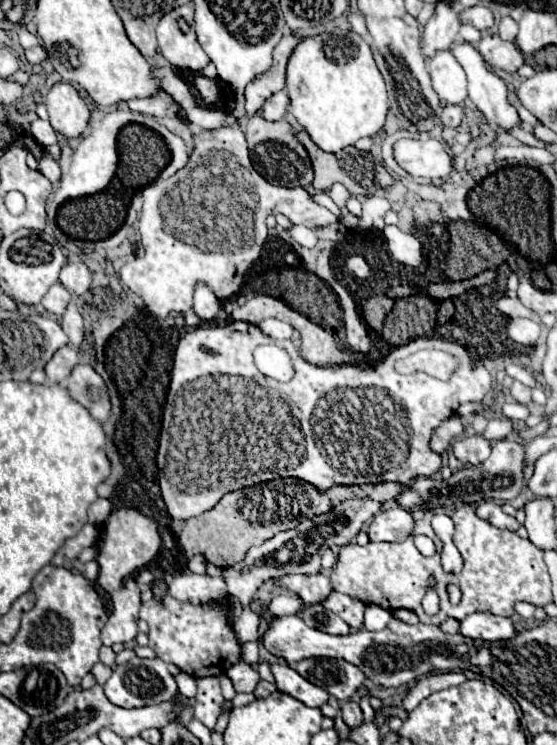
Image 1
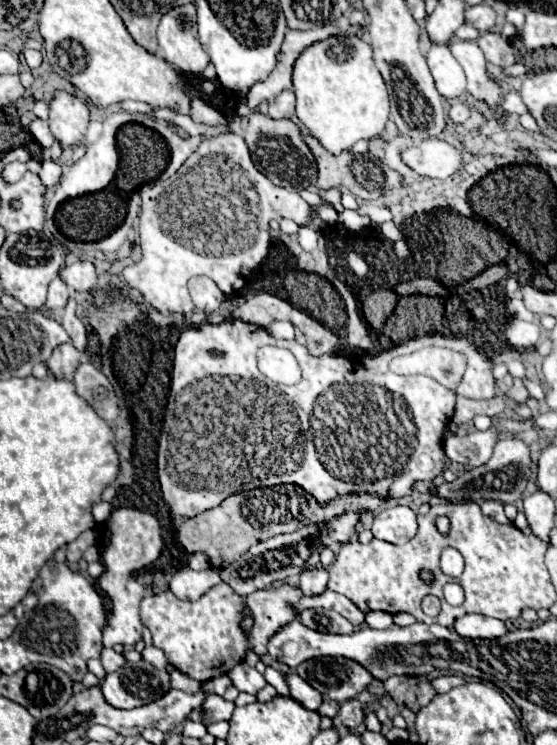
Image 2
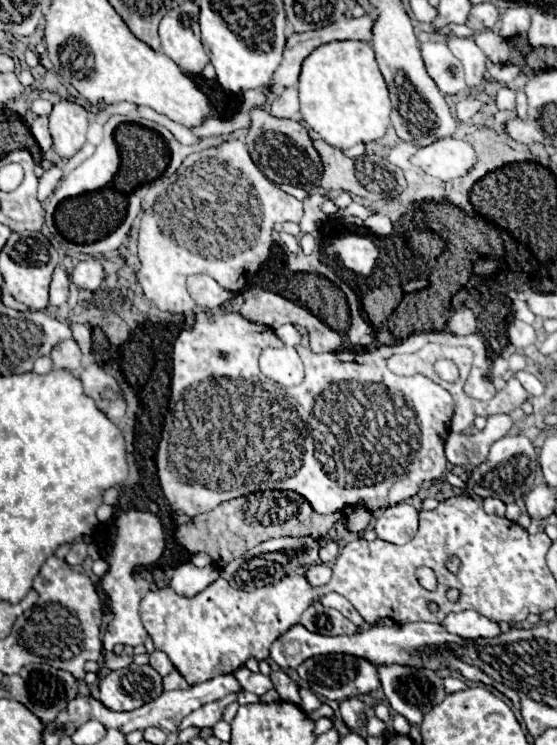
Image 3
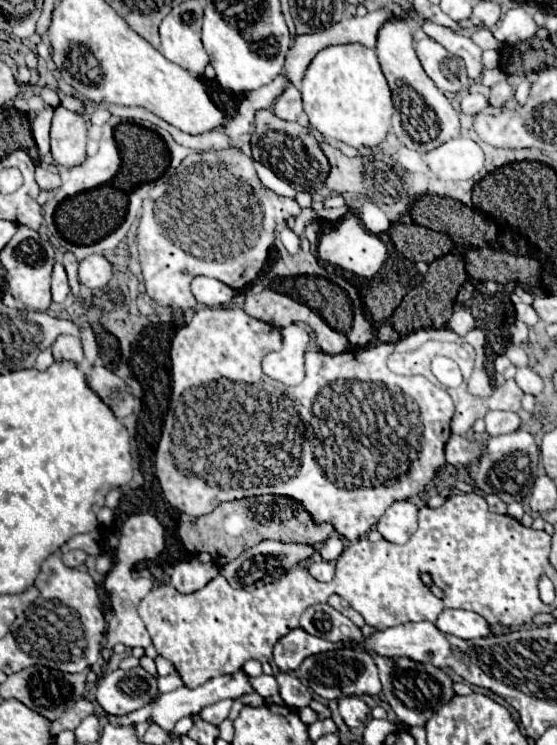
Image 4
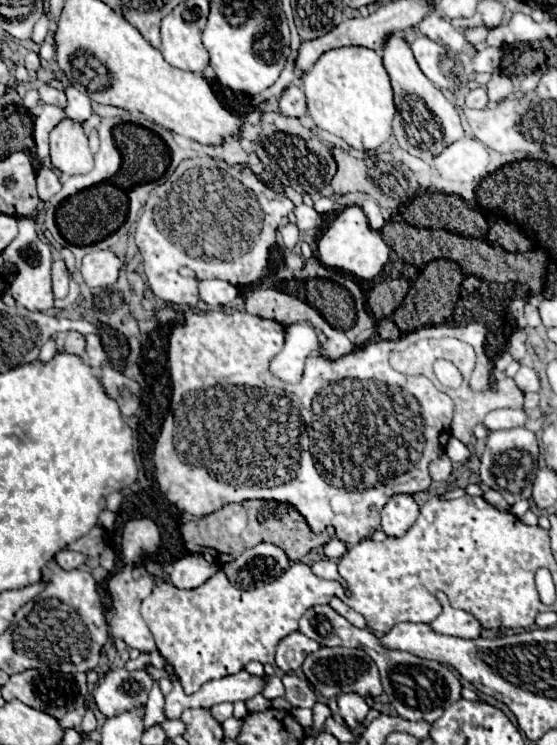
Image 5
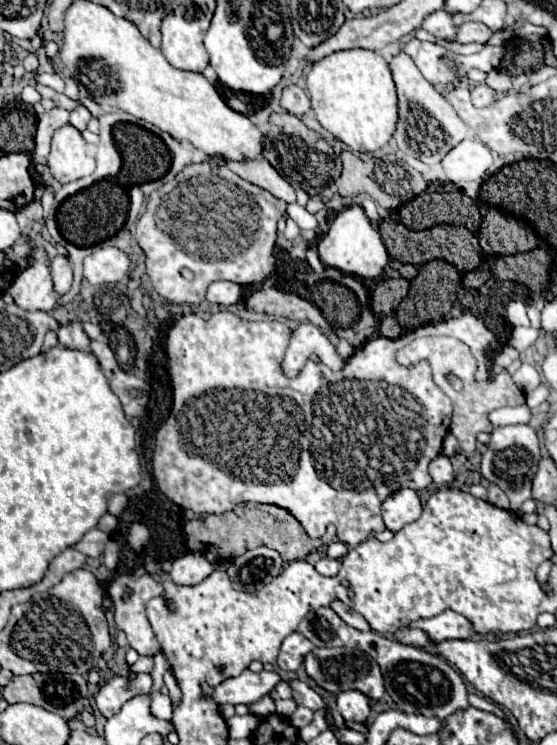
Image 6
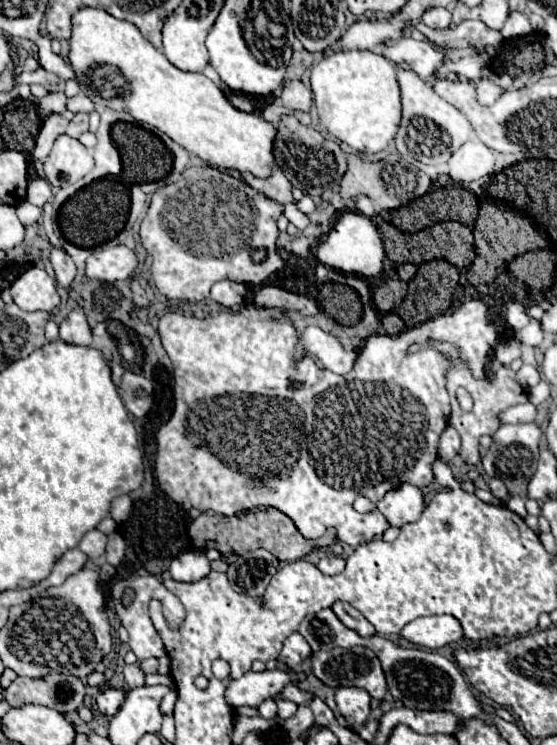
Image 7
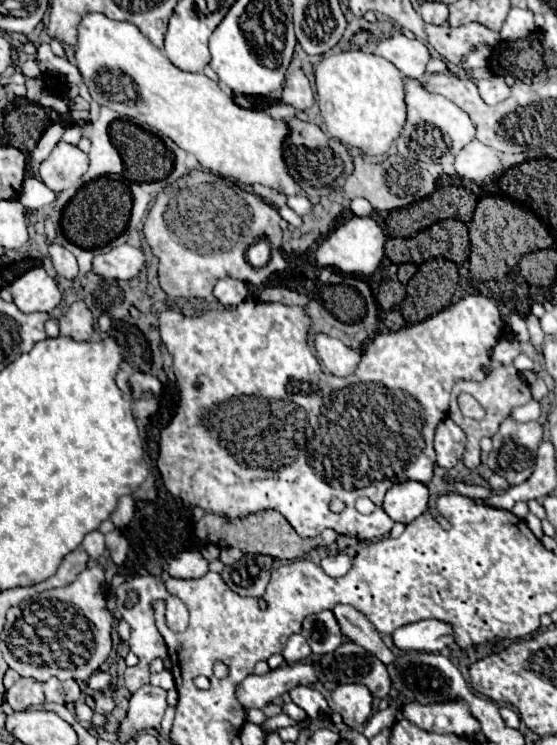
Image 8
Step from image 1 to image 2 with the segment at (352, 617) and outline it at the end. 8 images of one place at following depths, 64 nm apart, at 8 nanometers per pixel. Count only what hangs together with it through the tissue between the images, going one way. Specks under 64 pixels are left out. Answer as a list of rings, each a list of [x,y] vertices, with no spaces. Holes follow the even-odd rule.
[[[326,590],[320,596],[306,596],[306,608],[326,608],[326,610],[336,610],[340,612],[346,620],[350,620],[354,626],[362,626],[364,624],[364,614],[342,594]]]

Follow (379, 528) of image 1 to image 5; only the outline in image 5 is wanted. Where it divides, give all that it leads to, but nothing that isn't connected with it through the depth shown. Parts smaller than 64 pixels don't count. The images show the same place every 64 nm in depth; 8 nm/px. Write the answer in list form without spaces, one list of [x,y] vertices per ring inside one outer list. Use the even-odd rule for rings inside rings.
[[[396,494],[382,510],[382,530],[388,536],[404,536],[418,518],[418,504],[412,494]]]

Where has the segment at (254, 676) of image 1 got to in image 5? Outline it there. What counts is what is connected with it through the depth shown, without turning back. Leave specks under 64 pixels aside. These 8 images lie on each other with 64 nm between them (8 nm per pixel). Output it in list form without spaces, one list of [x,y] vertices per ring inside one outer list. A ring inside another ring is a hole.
[[[270,676],[270,680],[268,680],[268,688],[264,688],[262,694],[264,694],[266,698],[270,698],[270,700],[274,700],[274,698],[284,698],[286,690],[284,690],[282,680],[280,680],[278,676]]]

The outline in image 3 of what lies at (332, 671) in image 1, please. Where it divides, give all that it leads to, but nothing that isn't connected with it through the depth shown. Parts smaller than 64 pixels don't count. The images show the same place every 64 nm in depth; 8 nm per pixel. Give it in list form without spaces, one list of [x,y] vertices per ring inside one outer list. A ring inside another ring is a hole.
[[[326,654],[326,656],[314,656],[304,660],[298,668],[296,668],[302,686],[310,686],[310,690],[314,694],[320,694],[328,700],[344,700],[344,698],[352,698],[352,696],[360,696],[360,694],[370,694],[374,690],[380,688],[380,678],[378,678],[378,670],[372,662],[368,662],[366,658],[358,658],[358,656],[350,656],[350,654]]]

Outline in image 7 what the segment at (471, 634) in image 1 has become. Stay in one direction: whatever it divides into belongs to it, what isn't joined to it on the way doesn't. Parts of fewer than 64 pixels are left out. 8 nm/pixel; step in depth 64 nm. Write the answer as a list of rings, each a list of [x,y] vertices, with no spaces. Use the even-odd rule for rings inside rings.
[[[428,616],[416,618],[400,630],[400,638],[426,650],[438,650],[442,646],[462,640],[460,622],[454,616]]]

